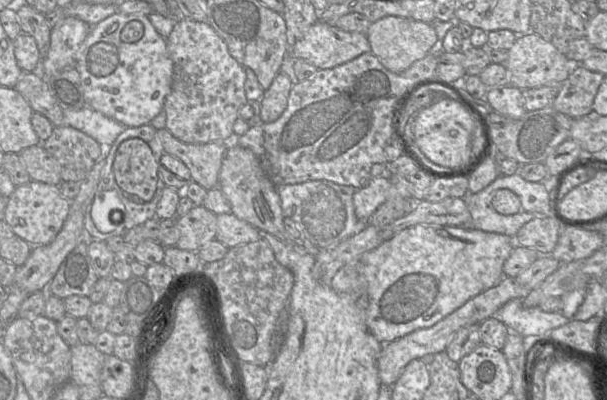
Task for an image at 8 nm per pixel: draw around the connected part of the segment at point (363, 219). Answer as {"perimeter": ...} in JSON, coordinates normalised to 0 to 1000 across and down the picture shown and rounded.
{"perimeter":[[[623,440],[585,478],[583,525],[595,563],[605,563],[611,538],[636,503],[643,468],[639,440]]]}

